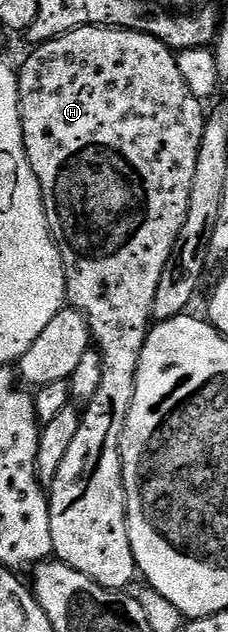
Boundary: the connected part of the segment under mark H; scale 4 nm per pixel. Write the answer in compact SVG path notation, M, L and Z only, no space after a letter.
M77 27L71 33L63 33L46 43L36 44L33 52L19 67L17 88L19 88L19 113L23 125L23 141L27 161L31 161L31 169L41 186L43 205L47 213L47 225L51 229L53 239L63 261L65 270L65 294L70 308L81 311L89 323L89 331L96 350L101 353L103 361L103 381L95 397L84 404L81 424L75 433L75 441L67 445L67 453L59 464L59 473L55 473L48 488L49 520L51 521L51 541L53 555L60 562L91 577L99 585L112 591L125 591L133 578L138 578L137 562L129 540L129 518L125 508L125 482L121 468L121 434L131 409L131 401L135 393L135 381L139 369L139 357L143 353L143 345L147 341L151 324L154 322L153 306L155 293L159 289L159 277L163 277L163 269L167 269L167 261L177 244L179 233L183 229L183 221L187 221L187 209L191 205L191 181L195 181L195 165L199 162L199 145L203 141L203 129L207 118L207 107L202 100L187 89L183 77L179 74L177 55L163 41L154 35L142 31L125 31L122 27Z

